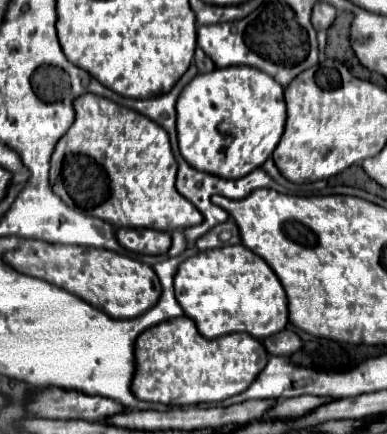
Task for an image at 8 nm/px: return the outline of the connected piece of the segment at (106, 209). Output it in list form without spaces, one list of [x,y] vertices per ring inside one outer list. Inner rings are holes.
[[[92,93],[80,95],[74,101],[74,109],[76,109],[76,121],[66,131],[64,139],[58,141],[50,161],[52,191],[68,207],[98,219],[104,219],[112,223],[116,229],[148,227],[148,229],[160,229],[160,231],[174,231],[174,229],[200,225],[204,221],[202,213],[186,197],[182,197],[174,185],[178,163],[172,155],[168,133],[160,125],[140,115],[138,111],[120,107],[106,97],[98,97]]]

